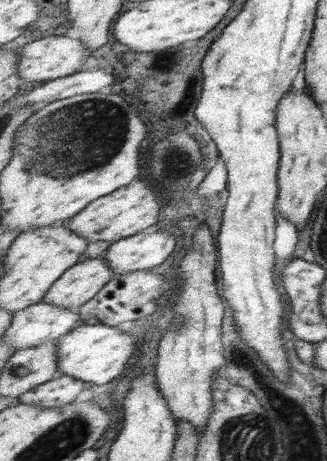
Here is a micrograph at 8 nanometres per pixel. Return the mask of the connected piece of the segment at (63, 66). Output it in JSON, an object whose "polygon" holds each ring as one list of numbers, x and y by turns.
{"polygon":[[50,34,36,41,25,40,25,42,29,42,29,44,21,42,21,56,19,56,19,64,17,64,19,65,19,75,25,79,25,82,45,83,51,79,55,80,75,74,85,66,87,58,92,55,81,39,68,38,64,35]]}

